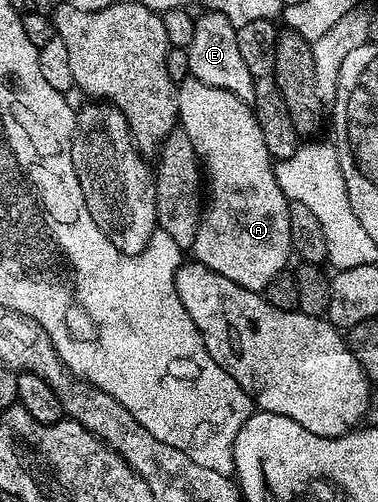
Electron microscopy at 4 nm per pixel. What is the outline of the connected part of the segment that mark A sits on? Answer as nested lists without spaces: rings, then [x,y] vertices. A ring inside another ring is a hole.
[[[190,77],[184,79],[177,89],[177,118],[180,130],[185,132],[195,149],[207,184],[207,198],[203,203],[199,233],[195,233],[191,248],[192,258],[207,265],[207,269],[215,269],[215,273],[223,273],[227,281],[243,285],[243,289],[264,292],[265,286],[288,268],[285,266],[291,260],[293,246],[290,202],[285,198],[283,189],[279,189],[279,181],[275,181],[275,161],[267,153],[263,129],[259,129],[253,108],[233,93],[227,93],[227,89],[215,89],[215,85],[205,85],[203,81]]]

